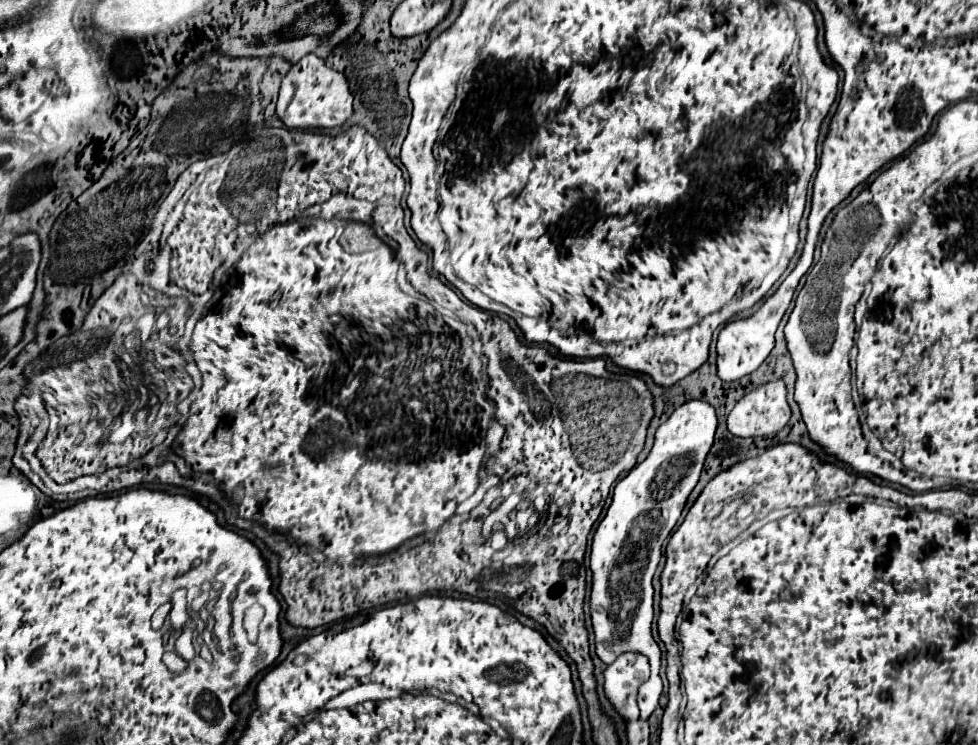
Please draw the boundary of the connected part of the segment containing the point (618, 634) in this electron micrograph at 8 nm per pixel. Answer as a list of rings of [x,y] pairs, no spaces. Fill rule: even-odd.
[[[691,400],[679,406],[665,424],[659,426],[655,432],[655,444],[651,454],[645,462],[635,466],[617,486],[613,494],[613,502],[601,520],[595,536],[593,536],[593,550],[591,550],[591,572],[593,572],[593,584],[591,584],[591,624],[595,634],[595,652],[605,662],[611,664],[619,654],[623,652],[637,652],[647,656],[651,674],[659,678],[659,666],[661,666],[661,652],[657,642],[651,636],[651,620],[653,620],[653,586],[651,578],[655,574],[655,568],[661,558],[661,546],[671,534],[673,526],[677,524],[681,510],[687,502],[687,496],[691,494],[693,486],[699,480],[705,456],[709,454],[713,446],[713,436],[717,428],[717,416],[715,410],[701,400]],[[629,542],[635,542],[633,550],[623,556],[621,552],[629,546]]]

